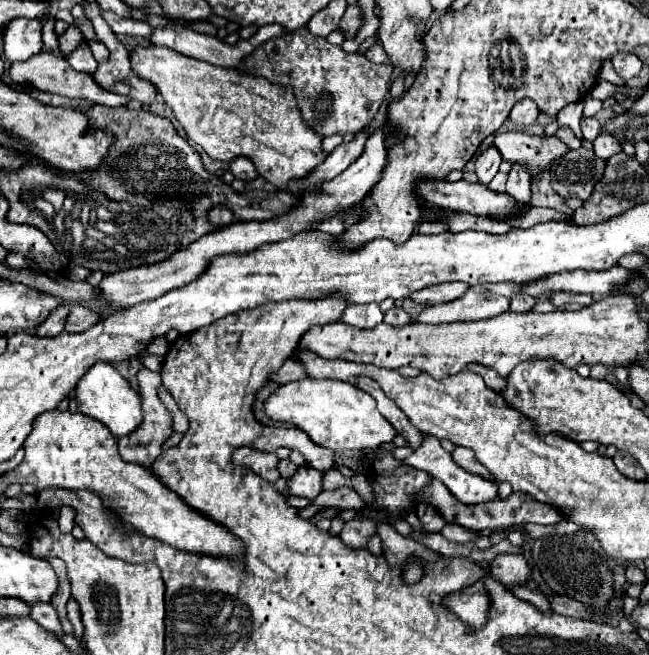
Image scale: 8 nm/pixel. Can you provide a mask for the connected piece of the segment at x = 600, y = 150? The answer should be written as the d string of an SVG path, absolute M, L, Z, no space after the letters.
M599 134L597 138L595 138L595 142L593 142L593 150L595 150L595 154L597 154L597 158L601 158L601 160L609 160L611 156L615 156L615 154L619 154L621 152L621 144L619 144L619 140L615 138L615 136L611 136L611 134Z

